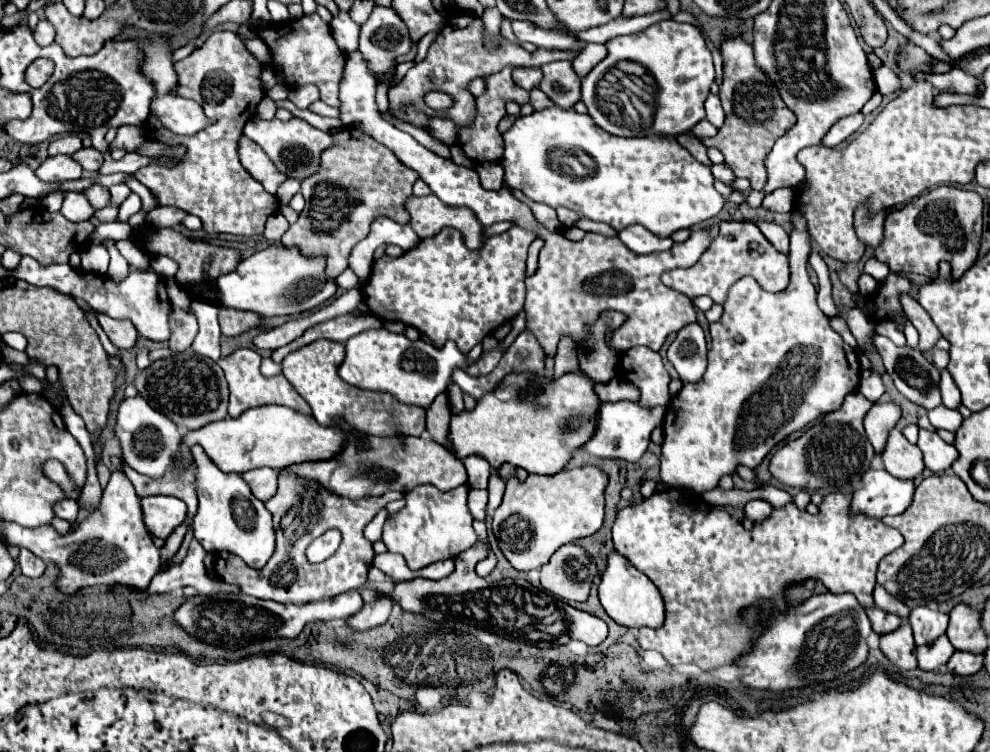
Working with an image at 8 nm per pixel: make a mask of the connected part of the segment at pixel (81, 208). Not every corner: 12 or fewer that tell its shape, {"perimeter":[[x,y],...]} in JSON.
{"perimeter":[[66,193],[60,211],[74,223],[90,221],[96,213],[84,193]]}

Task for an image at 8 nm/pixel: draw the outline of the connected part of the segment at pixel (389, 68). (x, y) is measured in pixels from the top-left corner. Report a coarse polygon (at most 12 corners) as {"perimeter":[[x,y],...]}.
{"perimeter":[[376,5],[360,25],[360,53],[380,81],[410,51],[408,27]]}

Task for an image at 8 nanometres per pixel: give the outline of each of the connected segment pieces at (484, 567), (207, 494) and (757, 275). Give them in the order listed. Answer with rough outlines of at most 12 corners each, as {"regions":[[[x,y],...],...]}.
{"regions":[[[490,551],[484,561],[476,565],[480,577],[488,577],[496,565],[494,553]],[[192,447],[194,537],[252,569],[274,551],[264,503]],[[722,221],[700,261],[664,285],[724,303],[750,275],[770,293],[790,281],[788,255],[752,221]]]}

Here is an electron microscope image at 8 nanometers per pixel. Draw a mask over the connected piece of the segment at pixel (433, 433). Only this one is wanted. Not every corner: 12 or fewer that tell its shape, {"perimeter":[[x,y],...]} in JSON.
{"perimeter":[[440,393],[426,409],[426,431],[448,445],[448,395]]}

